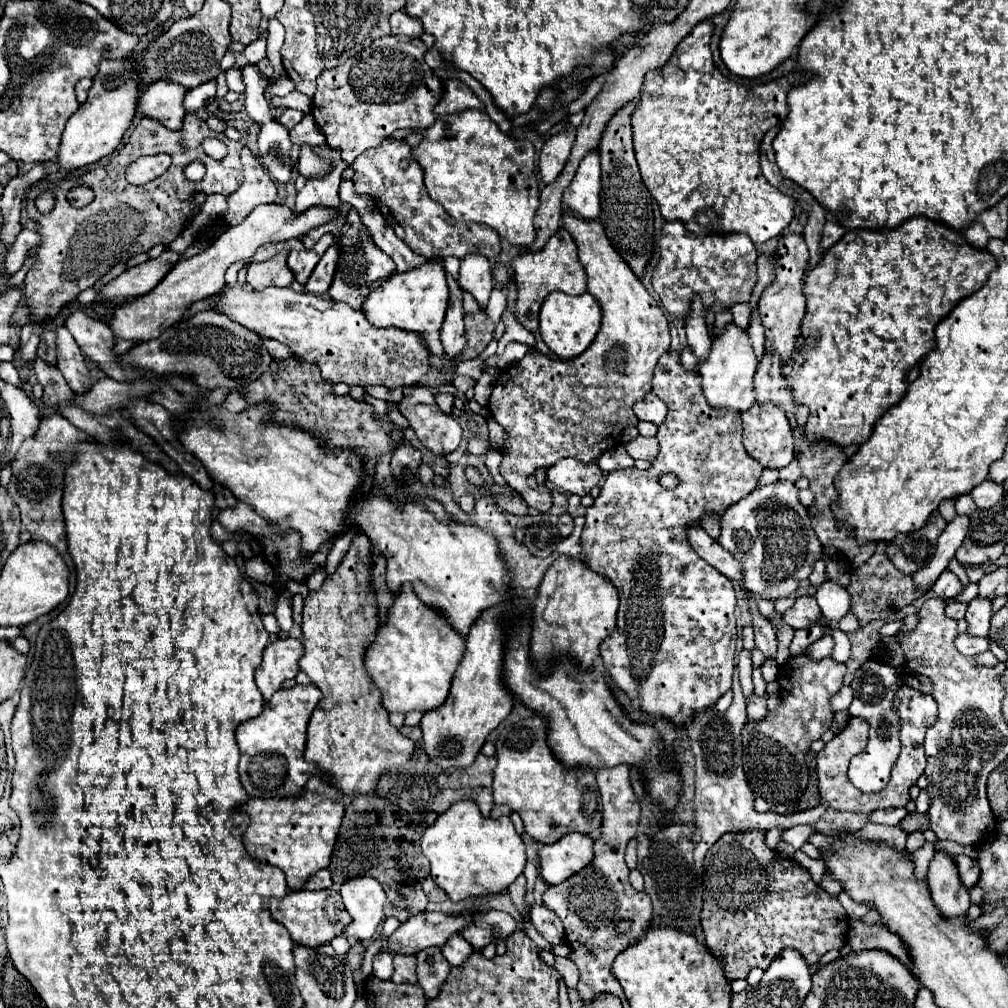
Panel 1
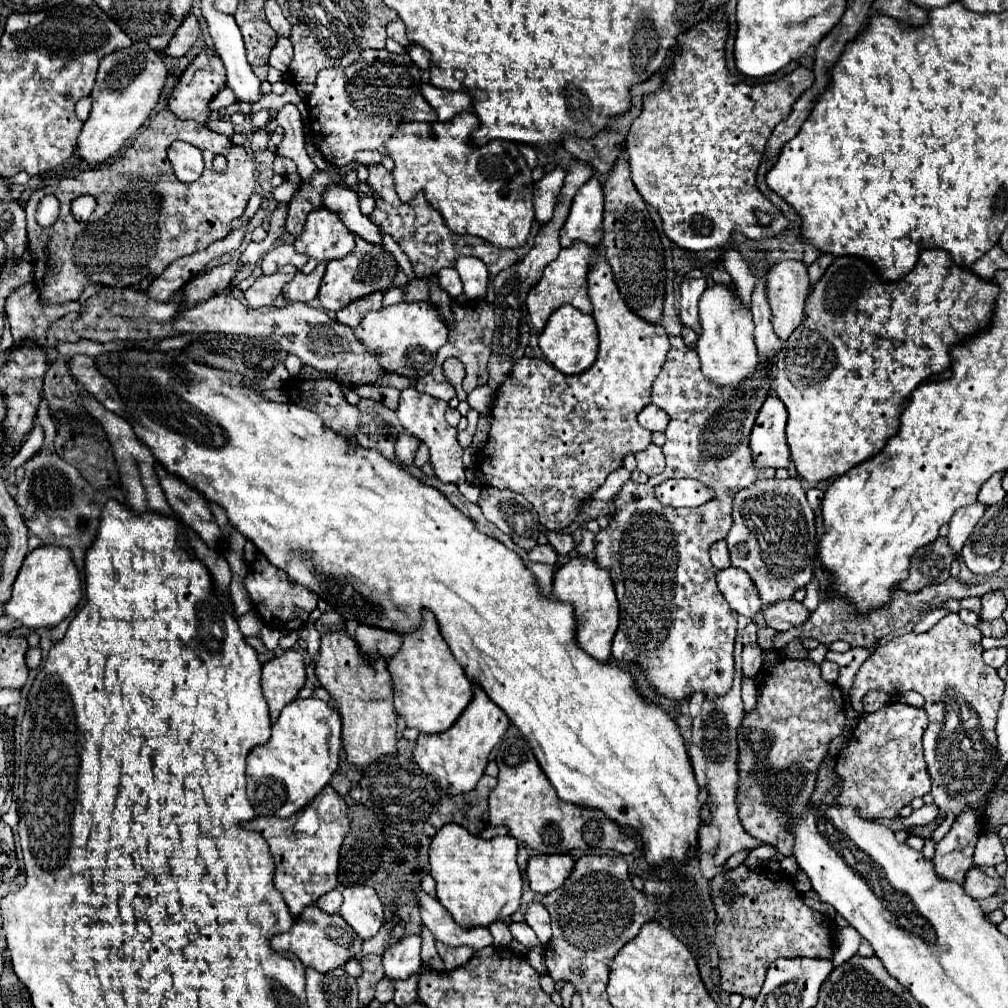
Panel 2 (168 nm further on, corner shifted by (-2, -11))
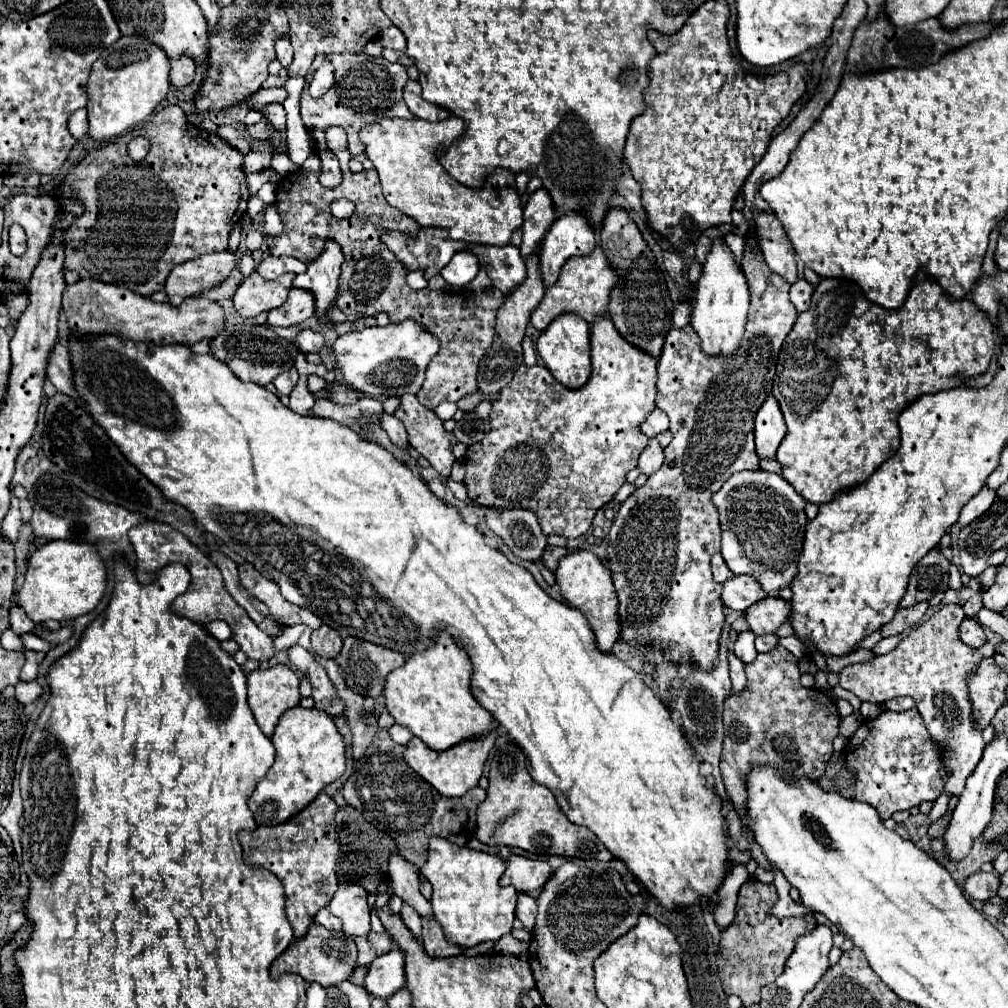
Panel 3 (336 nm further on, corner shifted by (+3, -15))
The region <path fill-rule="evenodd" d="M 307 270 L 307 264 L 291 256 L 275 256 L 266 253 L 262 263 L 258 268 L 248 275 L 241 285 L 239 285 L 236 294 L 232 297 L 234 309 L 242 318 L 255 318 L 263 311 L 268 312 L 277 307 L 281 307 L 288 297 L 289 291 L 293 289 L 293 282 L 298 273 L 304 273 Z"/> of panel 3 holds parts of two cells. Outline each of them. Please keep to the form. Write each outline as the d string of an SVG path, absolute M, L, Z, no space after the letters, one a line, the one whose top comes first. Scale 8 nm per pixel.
M266 253L262 263L255 269L263 279L274 280L285 273L304 273L307 270L307 264L291 256L275 256Z
M253 271L248 275L236 294L232 297L234 309L242 318L255 318L263 311L268 312L281 307L288 297L289 291L293 289L293 282L296 275L285 273L277 279L263 279L258 272Z

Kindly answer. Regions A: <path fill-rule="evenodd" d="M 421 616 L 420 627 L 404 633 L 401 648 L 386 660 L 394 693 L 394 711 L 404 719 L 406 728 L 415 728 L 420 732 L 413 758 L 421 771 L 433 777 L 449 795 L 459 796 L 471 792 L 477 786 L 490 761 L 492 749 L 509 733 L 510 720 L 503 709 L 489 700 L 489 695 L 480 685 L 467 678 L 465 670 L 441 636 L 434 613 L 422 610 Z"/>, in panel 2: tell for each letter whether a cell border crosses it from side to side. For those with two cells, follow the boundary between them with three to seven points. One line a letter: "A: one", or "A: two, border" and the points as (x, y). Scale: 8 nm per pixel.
A: two, border (472, 683), (471, 699), (447, 730), (439, 733), (420, 733)

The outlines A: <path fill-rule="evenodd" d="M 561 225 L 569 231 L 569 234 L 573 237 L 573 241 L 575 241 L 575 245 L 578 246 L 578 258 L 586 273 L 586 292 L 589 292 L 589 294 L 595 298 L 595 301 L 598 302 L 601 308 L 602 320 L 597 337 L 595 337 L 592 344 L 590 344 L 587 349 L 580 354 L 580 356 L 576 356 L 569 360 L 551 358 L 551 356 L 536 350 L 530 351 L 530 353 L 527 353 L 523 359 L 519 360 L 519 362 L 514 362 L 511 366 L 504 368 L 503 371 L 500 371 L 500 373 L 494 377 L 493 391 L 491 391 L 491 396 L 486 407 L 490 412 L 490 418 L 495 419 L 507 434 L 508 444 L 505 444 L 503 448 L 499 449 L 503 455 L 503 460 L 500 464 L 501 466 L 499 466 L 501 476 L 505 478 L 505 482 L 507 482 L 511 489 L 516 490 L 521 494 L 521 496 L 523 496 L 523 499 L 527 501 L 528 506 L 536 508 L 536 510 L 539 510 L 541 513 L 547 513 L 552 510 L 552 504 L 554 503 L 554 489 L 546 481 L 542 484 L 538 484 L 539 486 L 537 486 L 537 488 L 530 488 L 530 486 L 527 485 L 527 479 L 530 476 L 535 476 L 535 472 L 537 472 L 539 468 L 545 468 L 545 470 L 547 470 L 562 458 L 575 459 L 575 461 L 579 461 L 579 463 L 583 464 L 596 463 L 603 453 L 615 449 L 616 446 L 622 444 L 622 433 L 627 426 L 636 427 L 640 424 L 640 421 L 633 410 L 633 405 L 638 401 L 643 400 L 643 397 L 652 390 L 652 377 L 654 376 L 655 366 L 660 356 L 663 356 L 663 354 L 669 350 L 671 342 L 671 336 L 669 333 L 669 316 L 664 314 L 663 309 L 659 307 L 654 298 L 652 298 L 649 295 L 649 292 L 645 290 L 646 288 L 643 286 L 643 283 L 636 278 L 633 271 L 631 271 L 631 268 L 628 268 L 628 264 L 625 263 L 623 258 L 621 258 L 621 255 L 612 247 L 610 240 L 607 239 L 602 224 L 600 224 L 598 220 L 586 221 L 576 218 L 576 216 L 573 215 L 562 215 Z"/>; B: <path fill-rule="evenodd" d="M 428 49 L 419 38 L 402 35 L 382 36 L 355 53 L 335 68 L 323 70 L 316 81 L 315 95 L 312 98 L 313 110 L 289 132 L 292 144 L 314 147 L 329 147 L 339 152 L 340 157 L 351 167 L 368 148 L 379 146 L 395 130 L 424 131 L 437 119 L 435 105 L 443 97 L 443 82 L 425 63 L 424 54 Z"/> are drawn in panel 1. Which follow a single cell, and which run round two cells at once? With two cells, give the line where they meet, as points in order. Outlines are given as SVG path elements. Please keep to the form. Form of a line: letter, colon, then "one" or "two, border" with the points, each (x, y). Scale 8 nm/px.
A: one
B: two, border (311, 113), (314, 122), (325, 138), (326, 144)

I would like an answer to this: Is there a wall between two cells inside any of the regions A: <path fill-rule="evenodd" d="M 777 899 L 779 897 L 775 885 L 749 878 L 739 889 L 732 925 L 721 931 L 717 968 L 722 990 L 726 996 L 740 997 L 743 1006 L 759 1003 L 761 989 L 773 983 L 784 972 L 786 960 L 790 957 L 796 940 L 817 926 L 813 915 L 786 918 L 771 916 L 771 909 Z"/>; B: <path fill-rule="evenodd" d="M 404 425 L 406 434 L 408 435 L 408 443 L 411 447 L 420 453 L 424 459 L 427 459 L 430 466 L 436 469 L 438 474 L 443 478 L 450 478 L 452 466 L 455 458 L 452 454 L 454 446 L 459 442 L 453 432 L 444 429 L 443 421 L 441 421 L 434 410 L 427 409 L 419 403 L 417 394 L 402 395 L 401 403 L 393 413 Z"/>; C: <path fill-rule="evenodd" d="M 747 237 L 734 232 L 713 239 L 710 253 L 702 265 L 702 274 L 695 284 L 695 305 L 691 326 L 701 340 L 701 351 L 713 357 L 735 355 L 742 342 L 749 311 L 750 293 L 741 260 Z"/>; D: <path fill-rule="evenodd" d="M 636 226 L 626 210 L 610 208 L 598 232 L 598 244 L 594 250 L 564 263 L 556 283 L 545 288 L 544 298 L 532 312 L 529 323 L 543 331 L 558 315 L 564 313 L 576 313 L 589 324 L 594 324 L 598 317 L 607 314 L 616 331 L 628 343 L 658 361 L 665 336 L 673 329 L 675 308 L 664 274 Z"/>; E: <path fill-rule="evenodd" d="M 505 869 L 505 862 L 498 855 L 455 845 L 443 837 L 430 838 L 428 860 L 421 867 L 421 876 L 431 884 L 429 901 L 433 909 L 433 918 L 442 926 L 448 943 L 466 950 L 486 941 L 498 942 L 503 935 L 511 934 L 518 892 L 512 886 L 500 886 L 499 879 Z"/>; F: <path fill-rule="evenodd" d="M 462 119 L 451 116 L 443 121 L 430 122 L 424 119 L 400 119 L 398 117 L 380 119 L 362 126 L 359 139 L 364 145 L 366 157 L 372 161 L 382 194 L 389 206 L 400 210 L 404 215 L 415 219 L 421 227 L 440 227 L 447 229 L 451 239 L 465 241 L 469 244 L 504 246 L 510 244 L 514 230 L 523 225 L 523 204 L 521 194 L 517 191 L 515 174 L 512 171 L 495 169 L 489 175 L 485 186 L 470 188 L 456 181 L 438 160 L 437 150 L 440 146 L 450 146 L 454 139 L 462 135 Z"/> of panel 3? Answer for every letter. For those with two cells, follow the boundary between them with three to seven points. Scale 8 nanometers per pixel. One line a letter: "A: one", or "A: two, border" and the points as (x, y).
A: one
B: one
C: two, border (723, 237), (732, 256), (740, 264)
D: two, border (598, 243), (609, 265), (617, 275), (617, 282), (610, 292), (606, 309), (607, 313)
E: one
F: one

